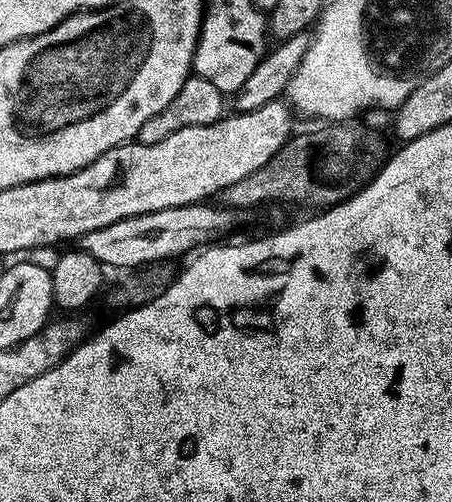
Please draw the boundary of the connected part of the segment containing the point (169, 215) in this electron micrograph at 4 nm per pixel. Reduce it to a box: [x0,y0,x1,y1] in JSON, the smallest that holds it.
[79,201,238,269]

